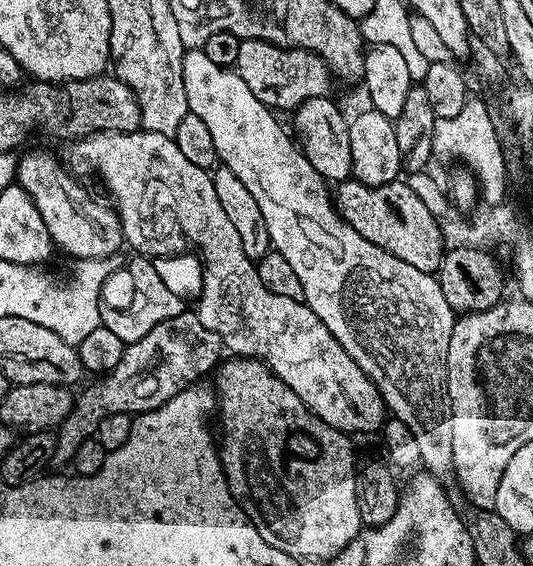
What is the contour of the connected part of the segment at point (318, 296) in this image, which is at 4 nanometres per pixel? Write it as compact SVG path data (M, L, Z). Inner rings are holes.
M187 50L183 53L183 81L187 107L209 128L218 163L231 170L253 194L268 227L270 247L280 252L285 262L293 266L297 278L301 278L303 303L310 306L325 326L329 326L329 334L341 342L359 369L375 383L383 396L386 411L413 430L413 438L417 438L417 447L421 450L419 464L440 482L452 479L451 422L445 393L449 338L457 314L449 302L445 302L438 279L432 273L417 270L417 266L409 266L409 262L381 250L381 246L365 242L353 226L346 224L333 203L332 193L331 196L327 193L328 181L313 170L302 147L297 146L289 132L287 137L286 130L279 125L275 117L278 115L263 105L249 86L245 86L238 72L219 68L217 62L205 58L202 50Z

